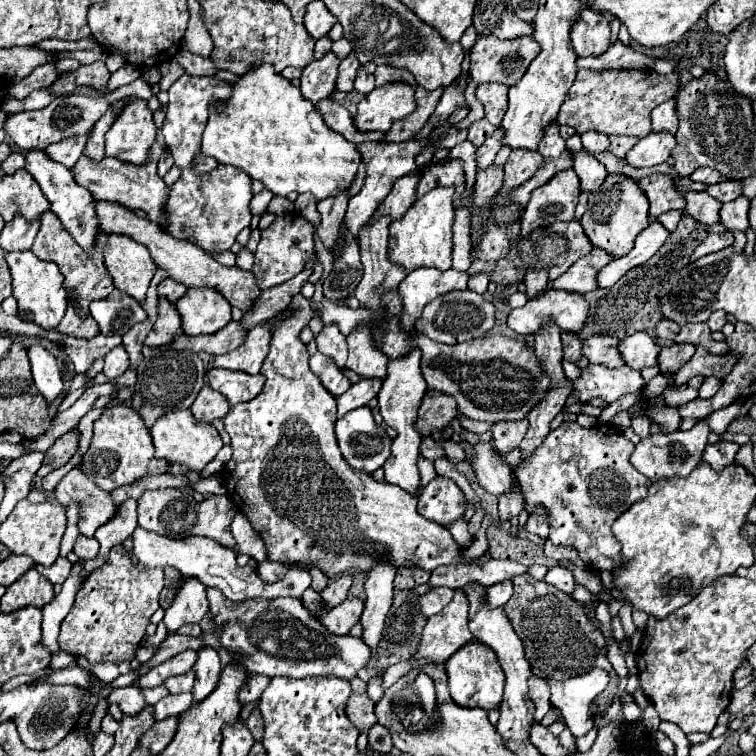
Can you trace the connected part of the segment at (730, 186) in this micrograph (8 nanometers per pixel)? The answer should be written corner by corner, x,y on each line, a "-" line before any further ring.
721,180
719,184
713,184
707,188
709,196
717,198
719,202
731,202
737,196
741,196
741,184
737,180

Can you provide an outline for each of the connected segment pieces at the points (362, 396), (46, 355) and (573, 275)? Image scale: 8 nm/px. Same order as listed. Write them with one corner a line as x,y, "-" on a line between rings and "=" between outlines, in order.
367,378
353,384
345,394
337,398
337,416
345,416
349,410
369,404
369,400
379,394
381,386
383,386
381,378
=
39,344
27,348
27,356
31,362
33,380
35,380
39,394
43,394
47,402
61,396
63,394
63,382
61,382
61,372
59,372
55,356
=
593,248
587,256
579,258
563,276
553,280
553,288
579,292
579,294
597,290
597,274
613,260
615,258
603,248

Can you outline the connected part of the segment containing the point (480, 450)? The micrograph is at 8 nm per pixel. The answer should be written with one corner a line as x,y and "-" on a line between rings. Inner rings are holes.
475,444
473,470
477,474
479,484
493,496
503,496
515,488
513,470
499,460
491,444

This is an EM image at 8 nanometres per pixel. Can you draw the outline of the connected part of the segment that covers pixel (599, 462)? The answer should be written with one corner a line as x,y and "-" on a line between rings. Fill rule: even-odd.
563,422
557,430
551,430
549,436
543,440
543,444
531,456
527,456
523,464
517,468
517,480
521,484
527,508
541,504
549,510
549,524
551,524
549,540
561,546
575,546
579,558
589,568
613,570
621,562
619,558
621,544
611,534
611,524
617,520
621,512
625,512
625,500
627,506
631,506
633,502
643,500
647,496
651,480
631,466
629,456
633,448
635,448
633,442
627,440
621,434
621,430
613,426
583,428
577,422

